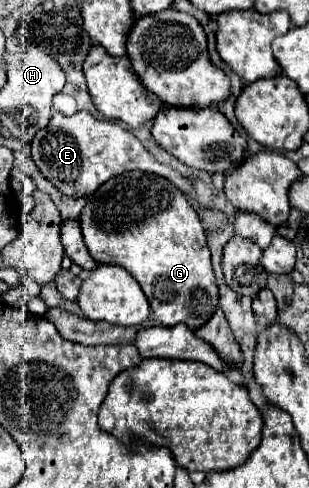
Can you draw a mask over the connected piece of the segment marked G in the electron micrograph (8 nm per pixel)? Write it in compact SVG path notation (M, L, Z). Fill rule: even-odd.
M127 171L109 179L87 199L79 221L91 257L101 265L119 265L127 269L147 295L149 305L153 307L151 313L159 325L173 327L177 323L185 323L191 331L195 331L213 317L219 303L219 287L211 269L205 229L187 197L165 177L143 171Z

